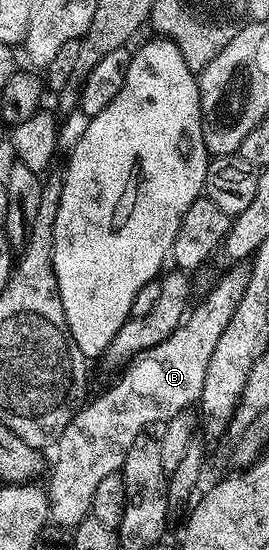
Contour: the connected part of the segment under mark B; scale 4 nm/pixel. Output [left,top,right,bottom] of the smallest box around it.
[47,260,253,527]

